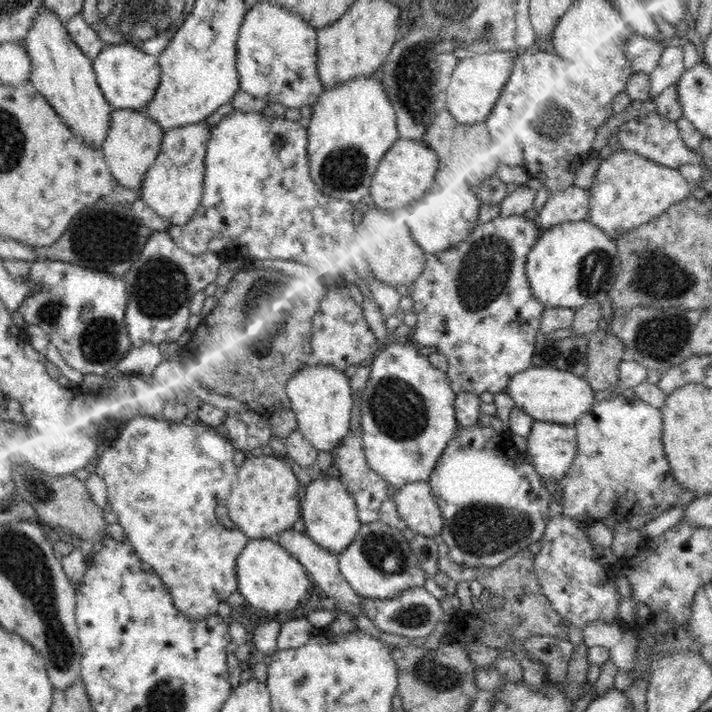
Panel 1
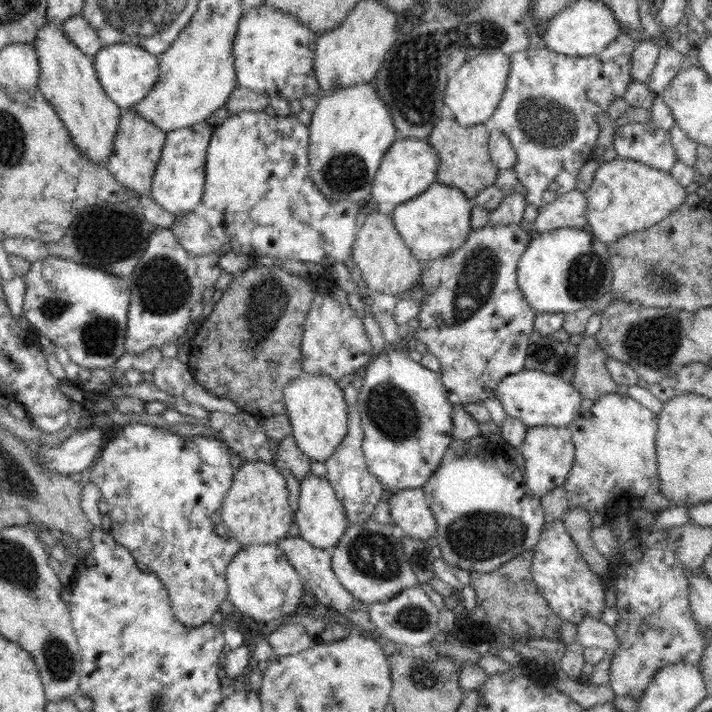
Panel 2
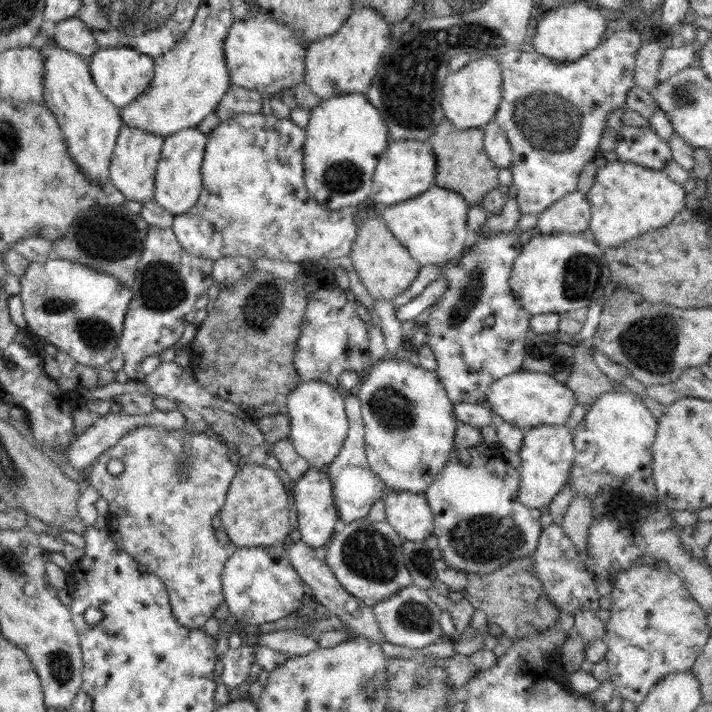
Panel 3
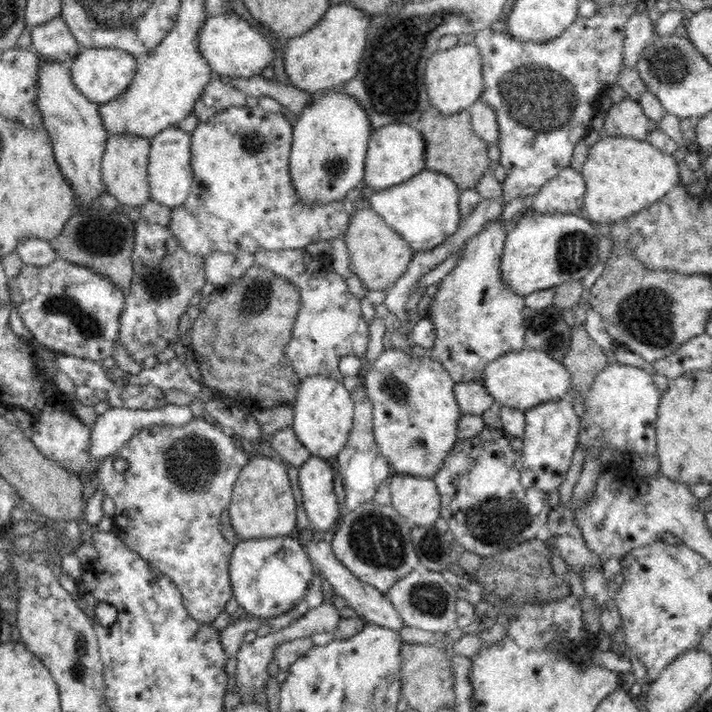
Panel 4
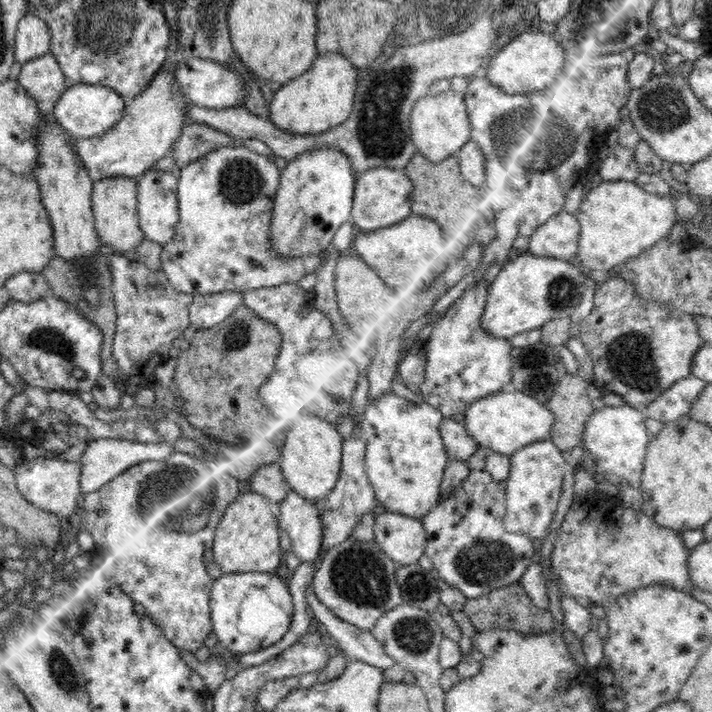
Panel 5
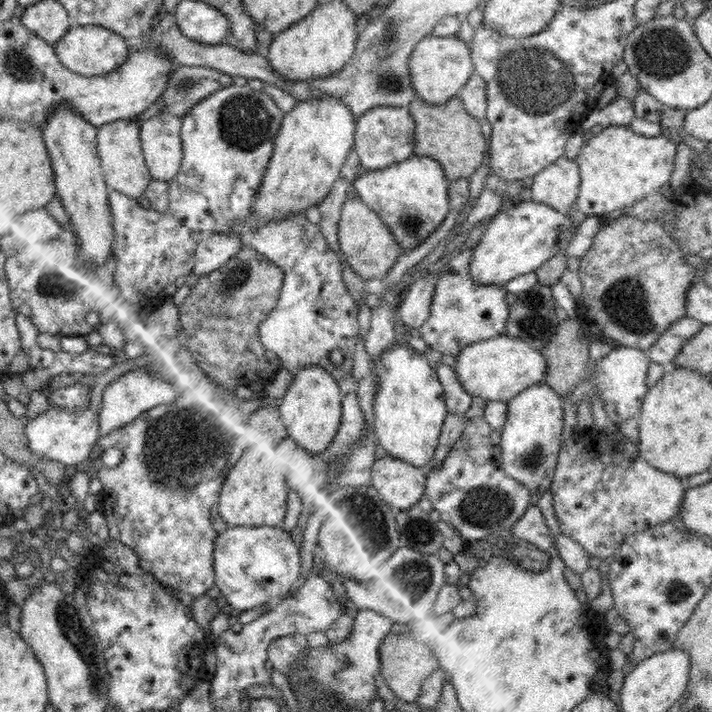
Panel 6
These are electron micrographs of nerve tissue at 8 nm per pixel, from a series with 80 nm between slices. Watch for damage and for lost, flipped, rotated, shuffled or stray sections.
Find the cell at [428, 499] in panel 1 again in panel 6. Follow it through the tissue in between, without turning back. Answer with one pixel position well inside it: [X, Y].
[400, 485]

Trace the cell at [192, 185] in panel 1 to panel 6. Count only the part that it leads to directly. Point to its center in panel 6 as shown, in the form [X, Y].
[161, 135]

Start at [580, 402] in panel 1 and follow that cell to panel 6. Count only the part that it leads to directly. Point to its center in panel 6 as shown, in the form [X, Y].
[498, 369]

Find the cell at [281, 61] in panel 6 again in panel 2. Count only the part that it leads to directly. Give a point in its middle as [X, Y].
[351, 55]

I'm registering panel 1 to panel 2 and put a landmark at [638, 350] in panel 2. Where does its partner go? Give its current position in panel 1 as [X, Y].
[643, 347]

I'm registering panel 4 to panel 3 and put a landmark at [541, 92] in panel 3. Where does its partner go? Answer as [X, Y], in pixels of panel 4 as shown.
[528, 68]

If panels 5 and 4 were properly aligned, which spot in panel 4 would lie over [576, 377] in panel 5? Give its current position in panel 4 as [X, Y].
[586, 336]

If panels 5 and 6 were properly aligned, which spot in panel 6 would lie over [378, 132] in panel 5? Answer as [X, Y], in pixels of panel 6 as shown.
[383, 70]

